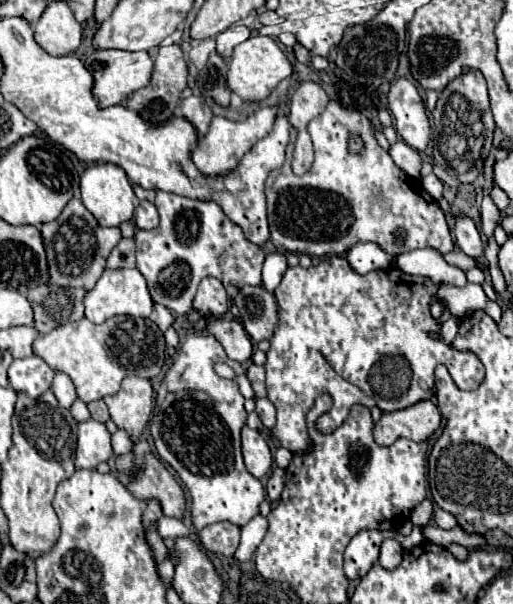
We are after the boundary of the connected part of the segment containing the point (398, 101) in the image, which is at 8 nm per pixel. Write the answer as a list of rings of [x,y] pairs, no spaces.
[[[397,77],[389,92],[389,108],[395,116],[397,134],[415,150],[423,152],[429,144],[429,118],[415,82]]]

